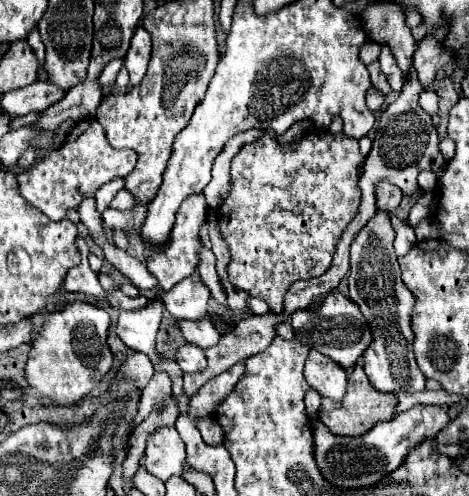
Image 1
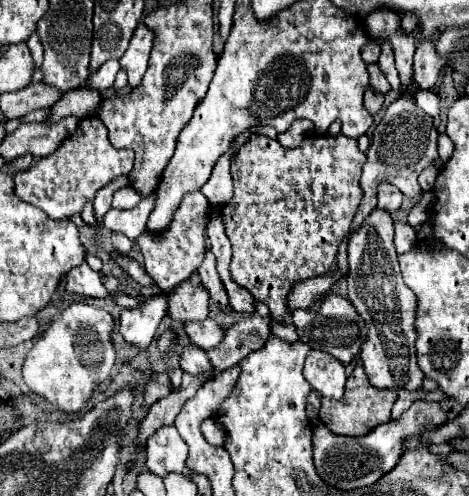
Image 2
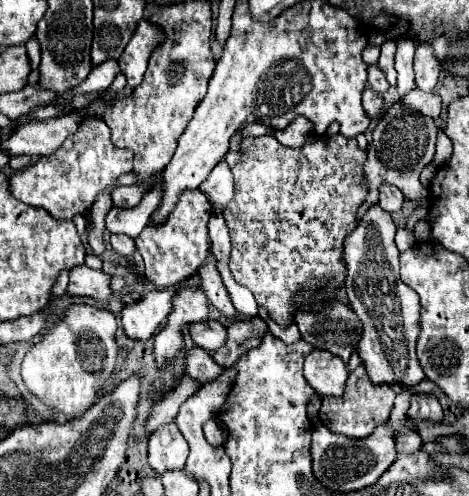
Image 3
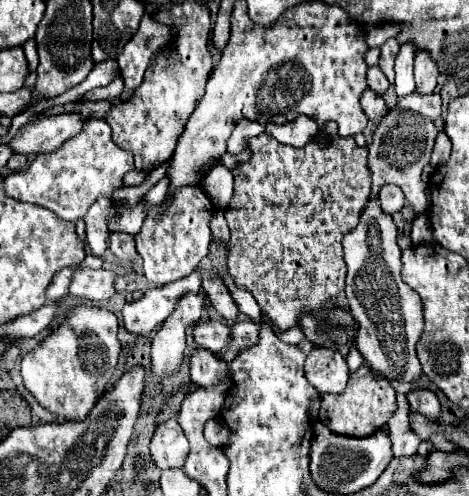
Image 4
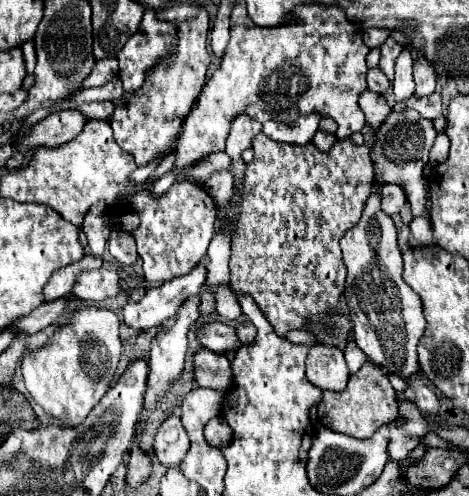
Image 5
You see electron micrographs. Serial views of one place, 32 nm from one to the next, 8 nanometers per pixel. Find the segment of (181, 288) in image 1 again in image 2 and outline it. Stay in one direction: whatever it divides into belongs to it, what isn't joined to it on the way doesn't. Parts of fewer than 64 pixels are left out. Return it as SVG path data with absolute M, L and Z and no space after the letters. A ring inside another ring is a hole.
M194 276L180 286L174 286L168 294L168 312L170 318L178 324L204 320L208 318L208 290L200 284L200 278Z

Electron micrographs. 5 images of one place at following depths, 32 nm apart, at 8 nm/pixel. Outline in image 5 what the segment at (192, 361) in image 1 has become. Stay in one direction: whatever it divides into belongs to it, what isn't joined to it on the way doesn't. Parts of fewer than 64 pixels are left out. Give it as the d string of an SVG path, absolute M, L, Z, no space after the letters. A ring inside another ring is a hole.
M200 348L194 354L194 380L202 388L228 388L234 380L230 360L226 360L226 356L218 356L206 348Z

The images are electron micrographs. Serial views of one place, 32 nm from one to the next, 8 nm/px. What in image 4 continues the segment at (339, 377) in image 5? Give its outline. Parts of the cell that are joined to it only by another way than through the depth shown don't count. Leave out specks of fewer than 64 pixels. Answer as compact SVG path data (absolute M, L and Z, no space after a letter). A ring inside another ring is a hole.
M312 348L306 358L304 376L320 394L340 394L348 382L346 360L328 348Z

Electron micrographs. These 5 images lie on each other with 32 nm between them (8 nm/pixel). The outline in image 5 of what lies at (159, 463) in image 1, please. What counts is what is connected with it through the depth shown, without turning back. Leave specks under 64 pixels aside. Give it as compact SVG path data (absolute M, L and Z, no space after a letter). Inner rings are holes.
M175 414L164 422L164 428L166 430L158 428L158 434L152 444L152 452L156 454L156 458L162 466L166 466L166 468L178 466L188 452L190 440L186 436L186 430L182 426L180 417Z

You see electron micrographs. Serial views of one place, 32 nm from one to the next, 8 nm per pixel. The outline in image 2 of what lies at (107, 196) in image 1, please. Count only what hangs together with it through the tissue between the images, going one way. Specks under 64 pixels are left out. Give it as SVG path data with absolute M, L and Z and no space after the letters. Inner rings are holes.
M120 176L120 178L114 178L110 184L106 184L104 188L100 188L100 190L96 192L94 210L96 210L96 216L98 216L98 224L102 224L102 216L110 210L112 194L114 194L118 188L124 188L126 184L128 184L128 178L126 178L126 176Z

